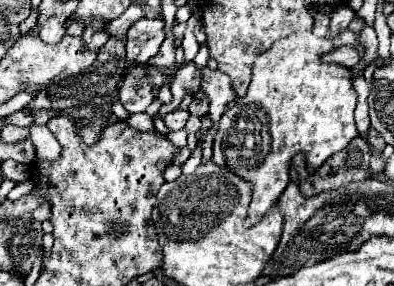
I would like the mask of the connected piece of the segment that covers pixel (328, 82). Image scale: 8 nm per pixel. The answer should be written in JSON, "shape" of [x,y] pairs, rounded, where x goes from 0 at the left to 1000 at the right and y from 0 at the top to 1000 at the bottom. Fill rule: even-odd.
{"shape":[[[749,112],[728,133],[703,140],[678,182],[652,203],[627,329],[617,343],[602,343],[556,420],[536,559],[642,636],[642,699],[632,720],[632,762],[622,776],[627,790],[662,776],[673,741],[708,699],[713,671],[734,643],[734,566],[754,531],[779,538],[779,587],[799,601],[835,545],[871,524],[906,476],[906,441],[896,420],[906,322],[896,308],[891,245],[865,224],[820,217],[815,203],[840,175],[840,140],[810,133],[794,112]]]}

